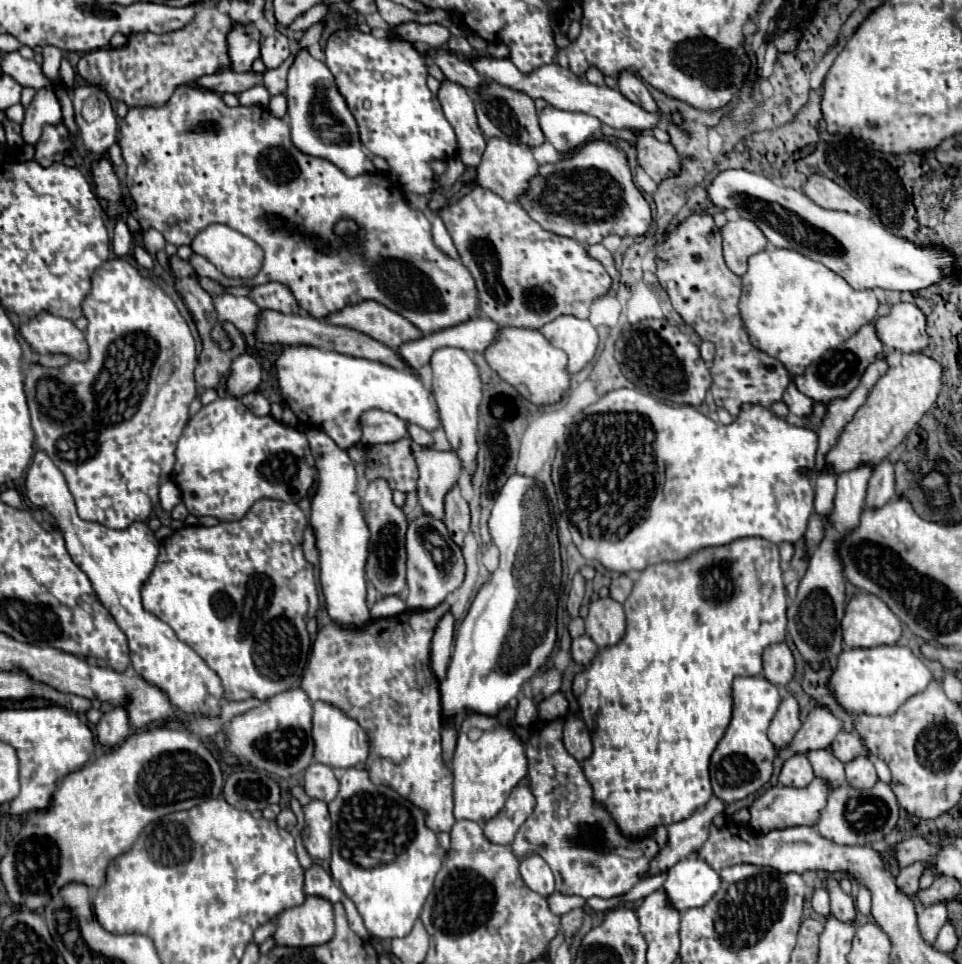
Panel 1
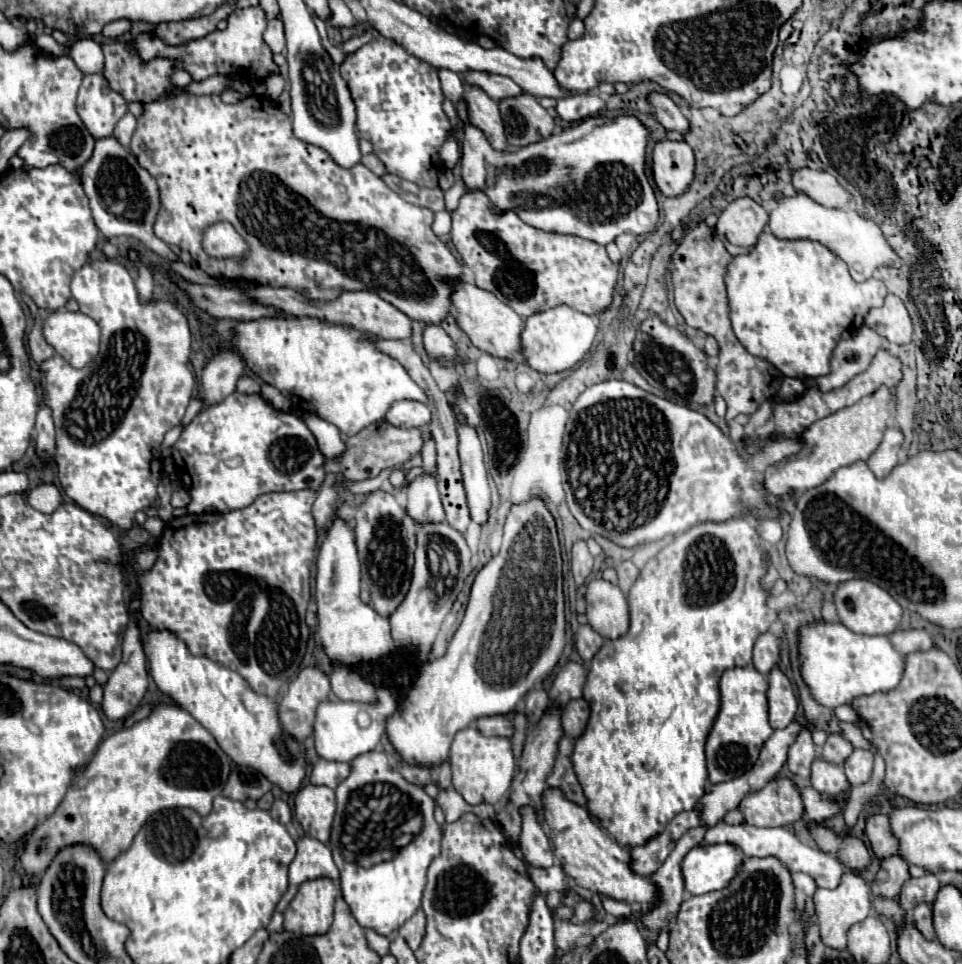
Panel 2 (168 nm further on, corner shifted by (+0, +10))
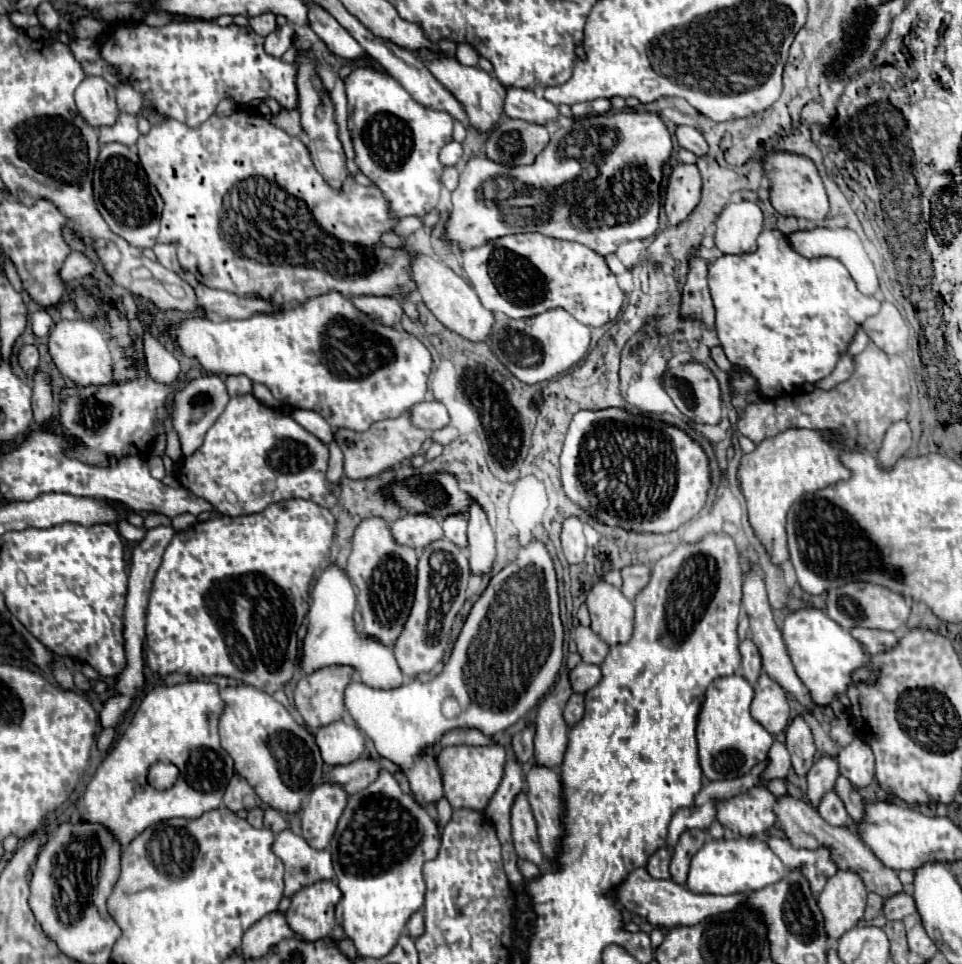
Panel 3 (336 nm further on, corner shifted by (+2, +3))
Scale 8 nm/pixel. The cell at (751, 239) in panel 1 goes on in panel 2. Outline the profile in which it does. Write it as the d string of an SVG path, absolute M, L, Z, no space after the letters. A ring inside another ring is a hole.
M750 198L730 202L716 224L718 238L732 256L746 254L758 242L760 232L768 224L768 212Z

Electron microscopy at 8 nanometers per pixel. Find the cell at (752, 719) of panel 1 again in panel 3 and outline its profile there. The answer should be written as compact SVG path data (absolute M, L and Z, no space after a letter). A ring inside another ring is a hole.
M738 675L720 677L708 685L698 713L696 739L698 739L700 767L710 781L734 779L746 775L756 763L768 757L774 737L760 723L752 719L750 715L752 697L754 697L752 685Z

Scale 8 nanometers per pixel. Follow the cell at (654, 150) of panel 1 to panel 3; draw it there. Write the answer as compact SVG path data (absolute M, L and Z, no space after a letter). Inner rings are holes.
M678 163L668 179L668 191L664 203L664 211L670 225L682 223L694 211L694 207L700 201L700 191L702 191L702 181L698 167Z

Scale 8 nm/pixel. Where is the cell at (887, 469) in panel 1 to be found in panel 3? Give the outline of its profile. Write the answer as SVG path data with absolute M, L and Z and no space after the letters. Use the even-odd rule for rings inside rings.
M896 421L894 425L888 427L888 431L884 435L884 443L882 443L880 451L876 453L876 457L886 469L890 469L906 453L906 449L910 445L912 445L912 431L910 431L908 423Z

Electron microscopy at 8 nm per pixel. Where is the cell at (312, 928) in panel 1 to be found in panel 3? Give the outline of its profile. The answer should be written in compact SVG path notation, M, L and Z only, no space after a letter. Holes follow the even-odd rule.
M318 881L302 887L292 897L292 905L286 911L292 931L306 941L318 941L332 935L336 925L334 907L342 893L334 881Z

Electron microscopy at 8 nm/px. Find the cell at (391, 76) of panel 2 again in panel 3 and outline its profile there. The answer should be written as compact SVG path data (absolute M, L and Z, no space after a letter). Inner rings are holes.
M368 67L354 69L344 85L348 97L348 129L356 149L354 161L358 169L384 193L394 217L424 217L440 199L444 165L438 153L452 141L454 119L444 111L418 105L396 79Z

